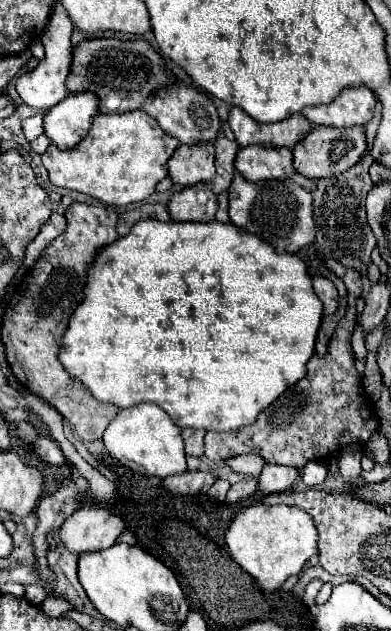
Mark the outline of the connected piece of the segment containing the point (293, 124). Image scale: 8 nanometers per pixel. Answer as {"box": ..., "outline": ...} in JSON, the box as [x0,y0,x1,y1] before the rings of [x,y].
{"box":[227,107,311,147],"outline":[[[233,107],[229,111],[227,123],[241,147],[257,145],[257,143],[261,145],[267,143],[273,147],[293,147],[311,129],[311,123],[301,113],[291,115],[289,119],[279,123],[259,123],[259,121],[253,121],[239,107]]]}

